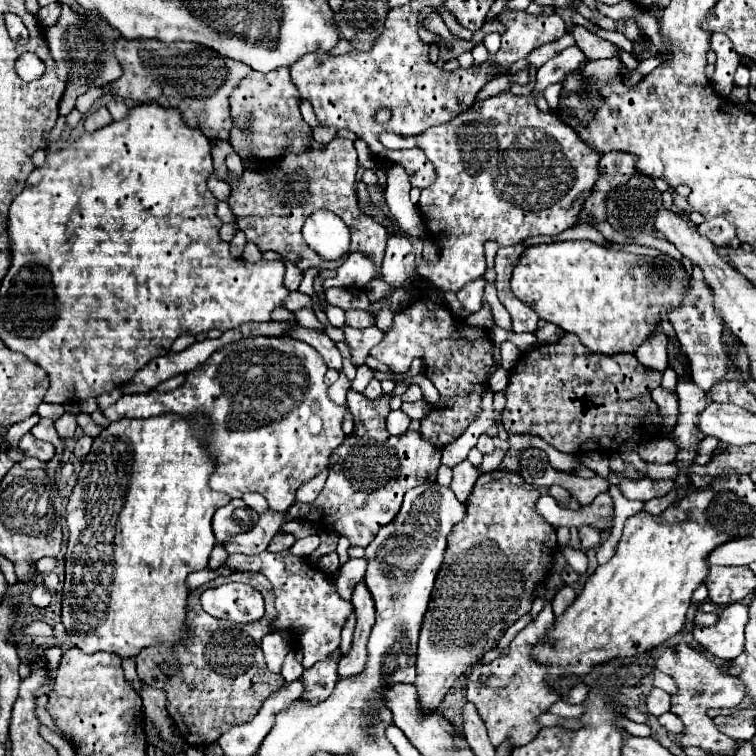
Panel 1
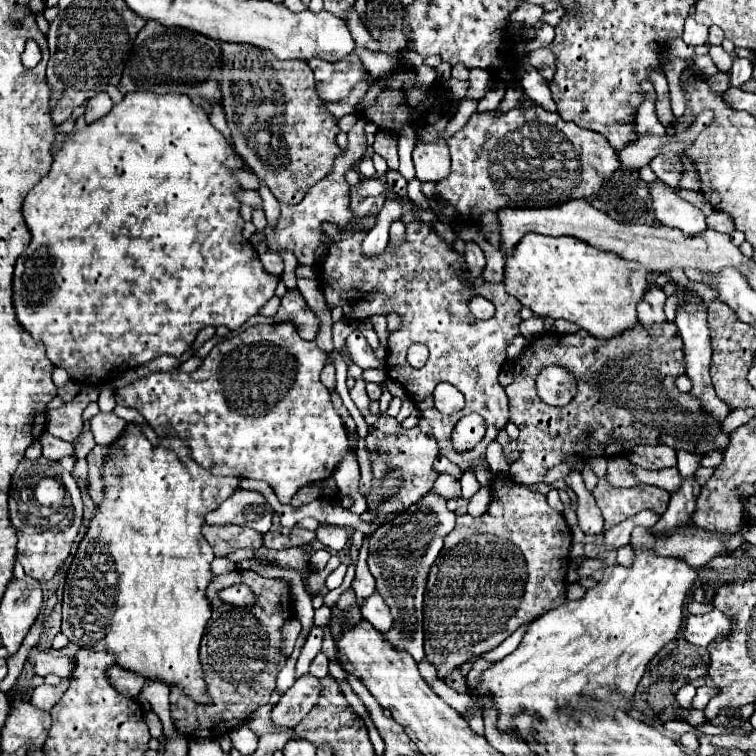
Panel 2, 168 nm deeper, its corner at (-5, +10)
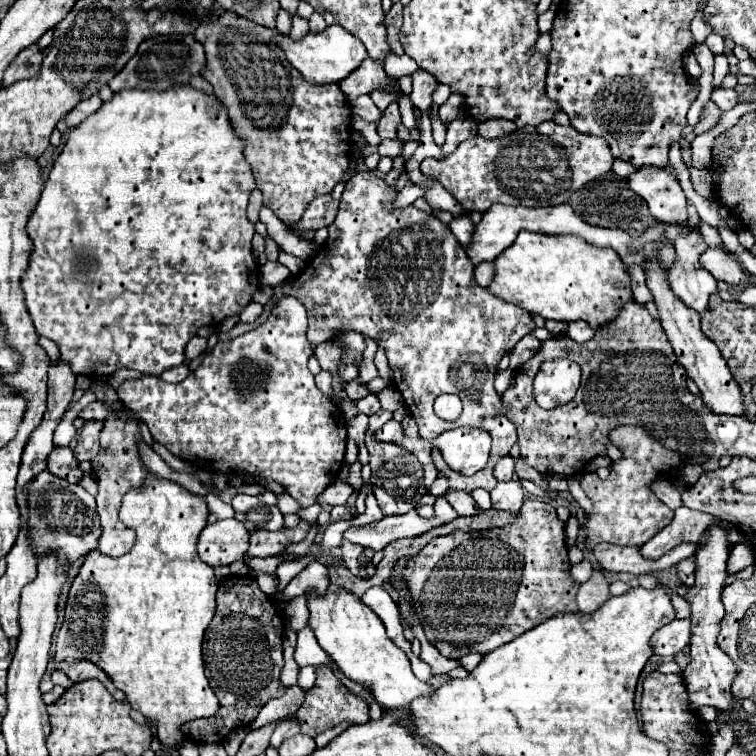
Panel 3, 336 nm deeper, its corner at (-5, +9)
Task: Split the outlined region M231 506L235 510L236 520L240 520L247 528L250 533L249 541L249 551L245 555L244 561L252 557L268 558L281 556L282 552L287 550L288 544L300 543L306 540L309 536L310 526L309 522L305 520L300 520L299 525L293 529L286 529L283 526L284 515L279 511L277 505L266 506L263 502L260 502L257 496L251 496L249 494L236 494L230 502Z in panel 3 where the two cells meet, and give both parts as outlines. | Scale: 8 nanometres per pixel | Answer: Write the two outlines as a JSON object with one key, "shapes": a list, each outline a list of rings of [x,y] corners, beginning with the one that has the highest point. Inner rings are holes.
{"shapes":[[[[236,494],[230,502],[235,510],[236,520],[240,520],[247,531],[266,530],[275,532],[284,528],[284,515],[277,505],[266,506],[257,496]]],[[[300,520],[299,525],[293,529],[283,528],[281,530],[271,532],[266,530],[256,530],[250,532],[249,551],[245,555],[244,561],[252,557],[268,558],[281,556],[282,552],[287,550],[288,544],[300,543],[309,536],[309,522]]]]}

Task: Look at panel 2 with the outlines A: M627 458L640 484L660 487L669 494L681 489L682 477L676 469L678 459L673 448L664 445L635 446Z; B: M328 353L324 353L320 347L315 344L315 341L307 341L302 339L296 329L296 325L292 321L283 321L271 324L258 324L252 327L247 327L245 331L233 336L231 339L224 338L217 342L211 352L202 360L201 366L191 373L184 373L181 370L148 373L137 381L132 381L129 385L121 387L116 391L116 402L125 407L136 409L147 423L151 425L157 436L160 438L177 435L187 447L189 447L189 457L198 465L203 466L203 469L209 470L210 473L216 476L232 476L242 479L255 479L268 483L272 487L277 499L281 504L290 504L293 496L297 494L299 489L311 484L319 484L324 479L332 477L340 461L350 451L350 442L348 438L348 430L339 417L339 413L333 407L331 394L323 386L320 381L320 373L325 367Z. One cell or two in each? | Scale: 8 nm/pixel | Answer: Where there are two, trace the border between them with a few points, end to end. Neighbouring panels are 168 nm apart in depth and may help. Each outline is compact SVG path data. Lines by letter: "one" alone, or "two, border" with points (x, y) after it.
A: two, border (632, 464), (648, 470), (658, 470), (665, 467), (675, 468)
B: one

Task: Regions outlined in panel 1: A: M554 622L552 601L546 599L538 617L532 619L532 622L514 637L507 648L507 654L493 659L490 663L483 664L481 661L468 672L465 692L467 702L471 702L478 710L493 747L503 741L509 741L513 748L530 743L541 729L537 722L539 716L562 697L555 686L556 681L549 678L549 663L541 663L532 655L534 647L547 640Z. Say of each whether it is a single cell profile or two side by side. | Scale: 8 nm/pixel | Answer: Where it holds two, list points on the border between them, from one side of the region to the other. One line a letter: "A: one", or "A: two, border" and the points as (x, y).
A: one

